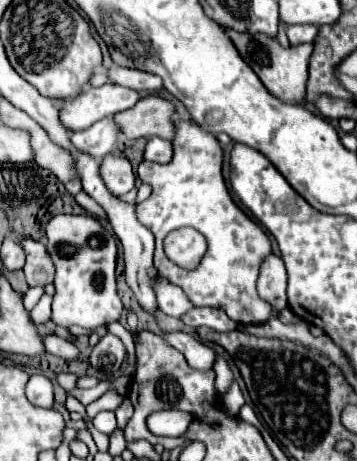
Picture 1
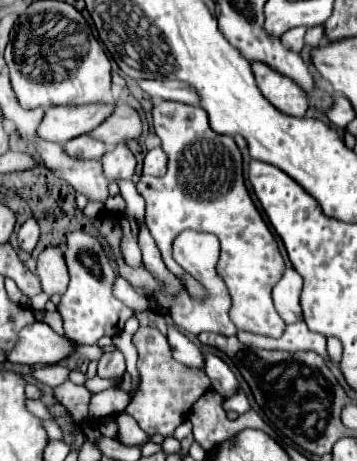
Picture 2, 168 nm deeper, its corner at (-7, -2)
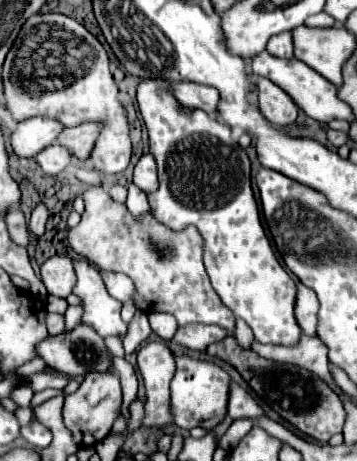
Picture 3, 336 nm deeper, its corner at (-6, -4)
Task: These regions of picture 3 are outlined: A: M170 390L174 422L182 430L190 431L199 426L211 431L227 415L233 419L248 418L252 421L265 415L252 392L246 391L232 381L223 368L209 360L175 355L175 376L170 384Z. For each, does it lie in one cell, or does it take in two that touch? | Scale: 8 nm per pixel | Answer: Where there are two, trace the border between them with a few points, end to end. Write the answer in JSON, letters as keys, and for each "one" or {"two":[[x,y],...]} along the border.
{"A":{"two":[[231,380],[228,384],[226,395],[227,414]]}}

